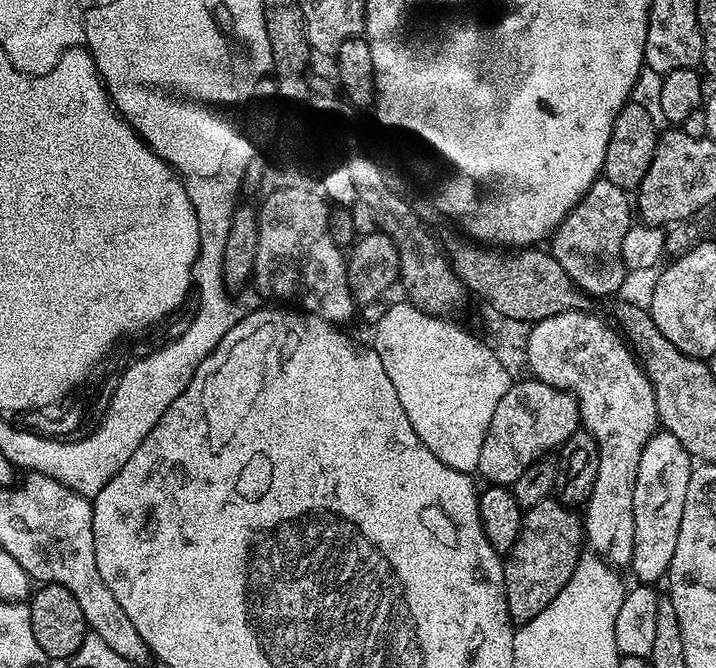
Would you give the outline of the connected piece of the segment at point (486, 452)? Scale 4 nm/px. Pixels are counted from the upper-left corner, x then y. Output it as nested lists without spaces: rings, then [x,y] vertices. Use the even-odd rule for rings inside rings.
[[[535,378],[527,379],[517,379],[508,387],[494,410],[494,418],[490,418],[490,430],[486,430],[486,442],[482,442],[478,469],[489,485],[510,486],[518,482],[522,470],[535,460],[555,453],[568,441],[570,434],[581,427],[580,411],[570,393]]]

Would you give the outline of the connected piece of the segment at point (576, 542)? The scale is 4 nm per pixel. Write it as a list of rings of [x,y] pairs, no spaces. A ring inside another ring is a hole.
[[[549,498],[524,512],[518,538],[503,557],[506,602],[517,625],[530,622],[530,618],[538,618],[538,614],[554,602],[558,590],[562,590],[570,574],[574,574],[574,566],[578,566],[585,544],[581,513],[565,501]]]

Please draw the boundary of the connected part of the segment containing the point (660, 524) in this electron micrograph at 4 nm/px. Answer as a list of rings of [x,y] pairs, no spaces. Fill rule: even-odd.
[[[657,430],[642,450],[638,478],[634,482],[634,552],[630,571],[644,586],[656,586],[667,577],[674,546],[678,546],[678,526],[682,526],[682,509],[686,507],[686,486],[694,461],[674,434]]]

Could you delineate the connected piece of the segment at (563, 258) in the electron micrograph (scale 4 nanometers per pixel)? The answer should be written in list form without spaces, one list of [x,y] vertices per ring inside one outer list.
[[[601,178],[592,183],[578,206],[566,214],[550,237],[552,257],[570,278],[574,278],[576,285],[593,298],[612,296],[624,284],[626,269],[620,255],[623,236],[634,223],[633,212],[634,204],[629,193]]]

